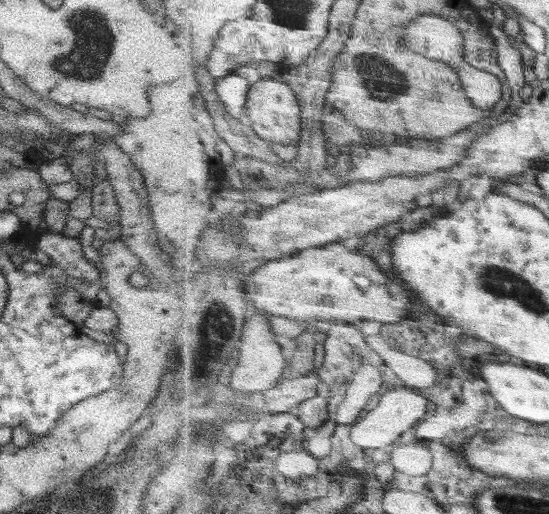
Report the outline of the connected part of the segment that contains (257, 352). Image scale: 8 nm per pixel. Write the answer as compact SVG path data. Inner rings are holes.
M255 312L254 315L250 314L247 320L246 336L242 342L242 360L236 368L236 378L232 386L236 386L236 390L244 394L258 394L280 386L280 381L285 379L284 372L287 371L286 356L282 353L282 346L272 337L275 332L270 328L266 314Z

